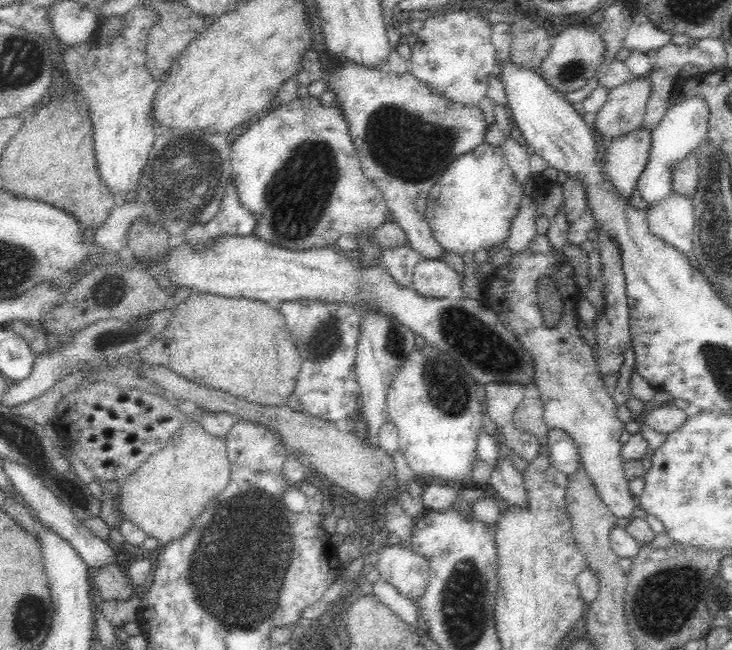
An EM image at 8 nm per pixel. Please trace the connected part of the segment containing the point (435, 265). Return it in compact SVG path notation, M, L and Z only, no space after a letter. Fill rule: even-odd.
M421 259L413 273L412 289L421 296L442 299L457 295L462 279L459 273L440 260Z

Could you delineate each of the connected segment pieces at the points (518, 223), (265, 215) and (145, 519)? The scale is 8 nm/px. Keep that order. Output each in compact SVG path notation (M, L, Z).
M523 193L522 200L520 200L520 210L512 220L512 226L510 226L510 233L506 242L506 247L512 251L513 255L524 252L528 244L537 236L535 218L535 199Z
M314 95L281 103L246 127L232 143L232 170L239 201L256 217L253 234L279 248L332 248L340 237L358 237L378 228L388 218L387 202L364 175L341 110L335 103L323 107Z
M189 420L178 428L178 432L162 450L154 452L136 472L128 476L120 490L120 508L130 523L143 530L148 537L156 538L157 544L163 546L182 536L194 524L194 518L204 507L213 504L214 498L224 492L230 477L225 441L208 434L200 423Z

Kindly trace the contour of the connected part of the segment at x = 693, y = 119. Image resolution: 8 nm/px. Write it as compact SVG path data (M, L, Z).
M699 96L686 98L678 104L672 104L667 108L665 115L661 118L656 128L652 130L651 151L649 152L648 164L637 180L637 191L648 203L648 207L664 200L672 188L672 170L678 162L682 162L690 152L697 150L702 140L707 138L709 108L707 102Z

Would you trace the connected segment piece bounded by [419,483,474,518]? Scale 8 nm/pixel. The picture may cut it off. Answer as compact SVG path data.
M438 483L430 484L428 488L426 487L423 490L419 500L426 510L445 511L454 509L454 511L458 511L465 518L474 518L474 512L471 509L474 502L464 503L463 505L456 503L460 489L456 488L455 485L441 486Z

